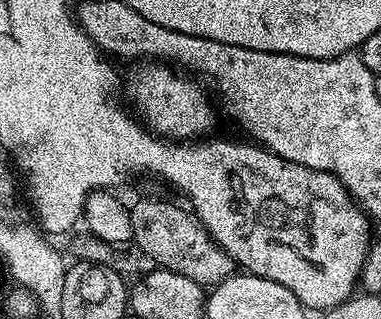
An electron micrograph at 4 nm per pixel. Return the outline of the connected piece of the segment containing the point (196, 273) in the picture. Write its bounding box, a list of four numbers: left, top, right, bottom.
[131,198,234,288]

